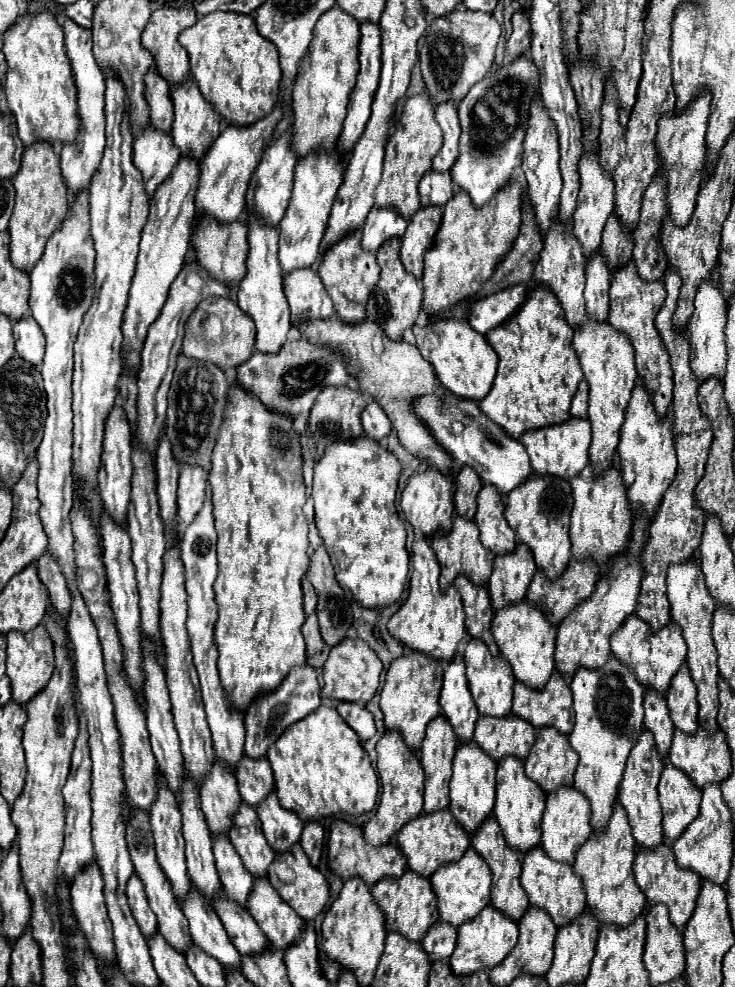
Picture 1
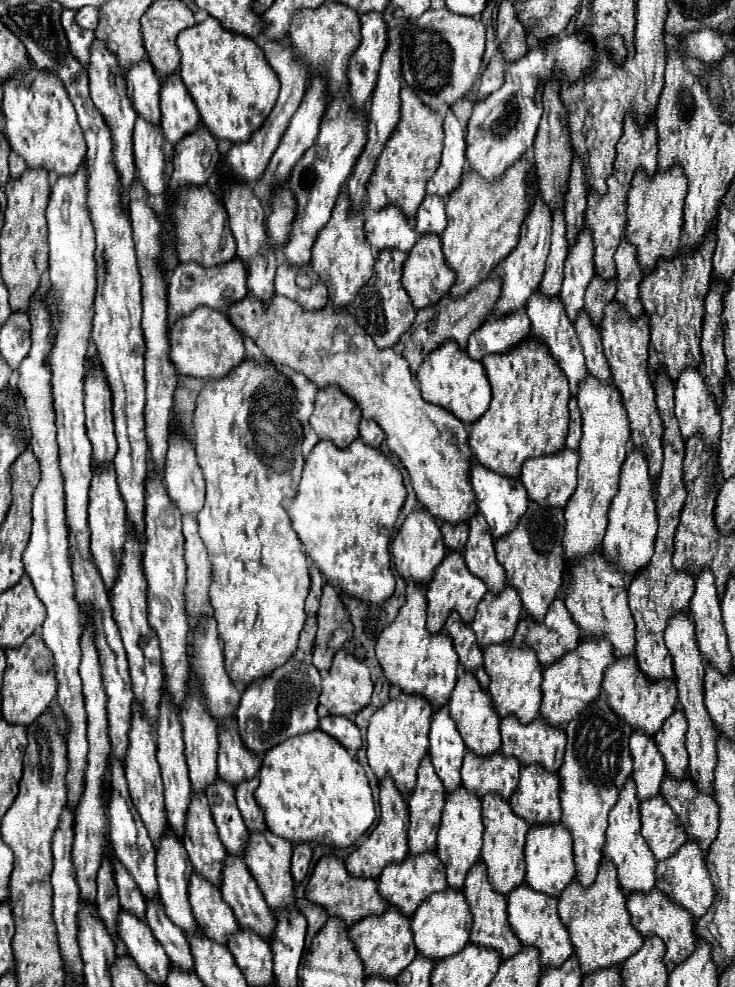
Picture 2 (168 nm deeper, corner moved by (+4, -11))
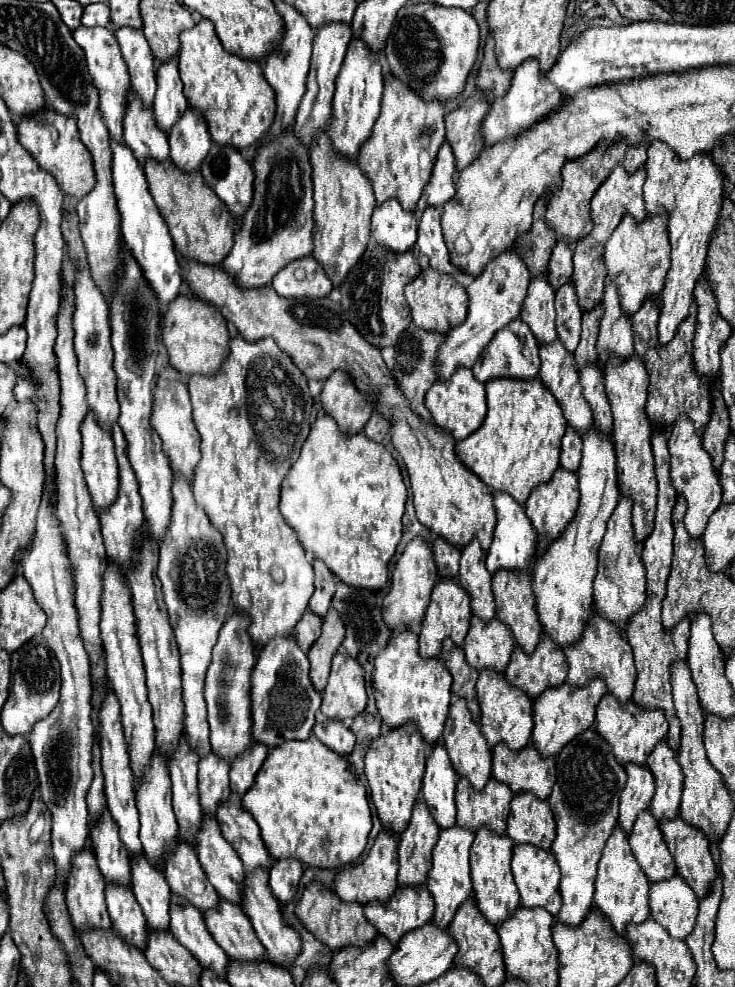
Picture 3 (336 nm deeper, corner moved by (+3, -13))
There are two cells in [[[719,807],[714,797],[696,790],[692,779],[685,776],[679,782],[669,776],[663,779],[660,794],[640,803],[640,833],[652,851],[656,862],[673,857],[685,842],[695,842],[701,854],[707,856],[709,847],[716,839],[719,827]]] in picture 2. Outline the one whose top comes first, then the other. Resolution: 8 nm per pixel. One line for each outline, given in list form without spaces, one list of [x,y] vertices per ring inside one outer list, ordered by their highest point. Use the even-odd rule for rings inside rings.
[[[665,776],[660,795],[672,809],[673,814],[677,817],[677,822],[681,823],[681,827],[684,827],[687,842],[695,842],[699,846],[701,854],[707,856],[713,839],[716,839],[719,827],[719,807],[714,797],[696,790],[696,786],[693,786],[692,779],[689,776],[685,776],[679,782],[673,781],[669,776]]]
[[[661,795],[640,803],[640,833],[656,862],[673,857],[686,840],[684,827]]]

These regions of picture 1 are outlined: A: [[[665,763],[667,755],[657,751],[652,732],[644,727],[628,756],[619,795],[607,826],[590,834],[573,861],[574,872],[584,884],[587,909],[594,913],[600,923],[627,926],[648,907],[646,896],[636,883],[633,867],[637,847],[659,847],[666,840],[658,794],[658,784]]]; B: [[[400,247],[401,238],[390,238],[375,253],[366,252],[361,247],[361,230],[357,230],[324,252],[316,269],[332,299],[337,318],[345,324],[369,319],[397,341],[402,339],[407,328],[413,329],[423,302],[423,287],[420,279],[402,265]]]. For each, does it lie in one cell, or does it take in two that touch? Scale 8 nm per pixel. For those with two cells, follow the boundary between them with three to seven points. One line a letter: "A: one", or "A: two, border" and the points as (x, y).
A: two, border (616, 799), (624, 808), (631, 827), (632, 837), (637, 846)
B: two, border (375, 252), (380, 273), (379, 279), (367, 299), (367, 318)

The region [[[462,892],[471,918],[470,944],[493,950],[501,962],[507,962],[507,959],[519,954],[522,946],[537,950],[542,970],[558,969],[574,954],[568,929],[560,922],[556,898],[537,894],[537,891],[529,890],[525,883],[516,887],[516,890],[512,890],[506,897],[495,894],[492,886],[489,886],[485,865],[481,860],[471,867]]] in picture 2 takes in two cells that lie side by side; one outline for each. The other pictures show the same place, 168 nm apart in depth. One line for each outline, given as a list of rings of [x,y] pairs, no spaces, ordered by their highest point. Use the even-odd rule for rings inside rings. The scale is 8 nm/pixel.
[[[478,860],[475,866],[471,867],[462,892],[471,918],[469,928],[470,944],[493,950],[501,959],[501,962],[507,962],[507,959],[519,954],[522,946],[518,942],[516,935],[509,930],[506,897],[493,892],[492,886],[489,886],[485,865],[481,860]]]
[[[522,883],[516,890],[506,896],[509,930],[516,935],[521,946],[537,950],[542,970],[558,969],[574,954],[574,947],[569,941],[568,929],[560,922],[556,898],[529,890]]]

